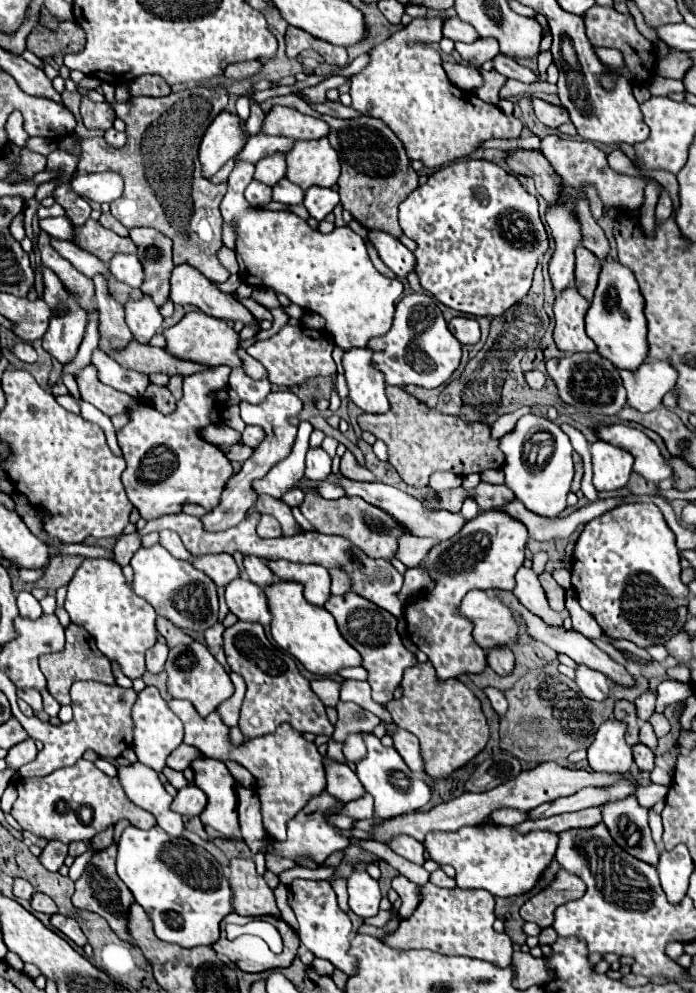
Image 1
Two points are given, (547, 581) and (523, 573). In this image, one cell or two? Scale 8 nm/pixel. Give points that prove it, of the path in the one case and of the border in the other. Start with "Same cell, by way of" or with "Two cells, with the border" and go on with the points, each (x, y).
Two cells, with the border (539, 575), (538, 578), (544, 591), (546, 592), (548, 603), (552, 606), (552, 609), (554, 609), (554, 611), (564, 613)

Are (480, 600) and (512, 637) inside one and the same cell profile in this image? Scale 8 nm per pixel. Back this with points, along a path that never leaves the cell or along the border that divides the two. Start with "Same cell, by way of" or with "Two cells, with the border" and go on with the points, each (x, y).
Same cell, by way of (498, 620)

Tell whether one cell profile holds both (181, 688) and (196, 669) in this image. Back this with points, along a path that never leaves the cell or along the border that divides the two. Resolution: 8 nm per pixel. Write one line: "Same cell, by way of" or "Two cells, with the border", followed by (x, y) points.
Same cell, by way of (191, 691)

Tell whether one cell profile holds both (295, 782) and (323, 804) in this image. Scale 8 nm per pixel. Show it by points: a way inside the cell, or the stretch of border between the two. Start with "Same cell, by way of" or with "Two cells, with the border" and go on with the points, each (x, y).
Two cells, with the border (272, 842), (284, 842), (287, 839), (288, 822), (296, 818), (296, 815), (313, 796), (319, 795), (325, 790)

